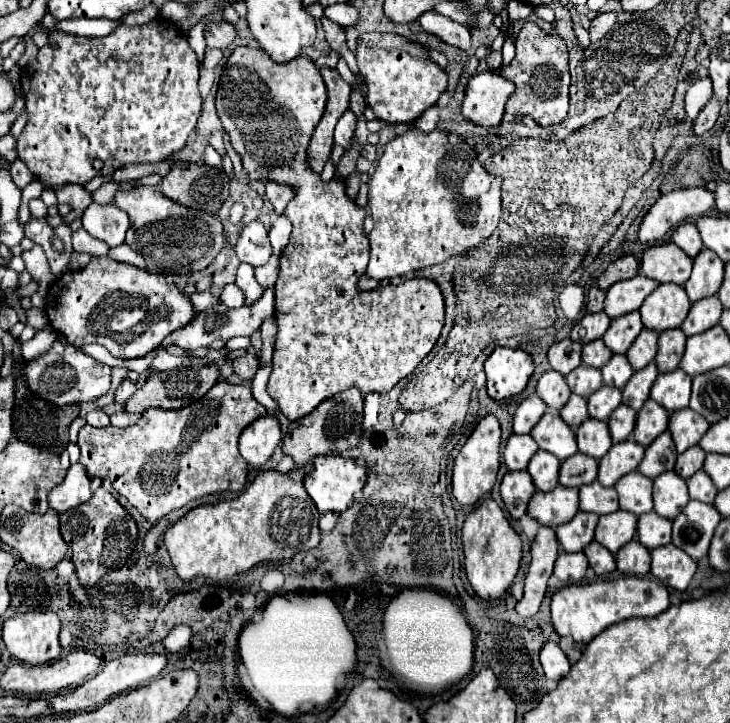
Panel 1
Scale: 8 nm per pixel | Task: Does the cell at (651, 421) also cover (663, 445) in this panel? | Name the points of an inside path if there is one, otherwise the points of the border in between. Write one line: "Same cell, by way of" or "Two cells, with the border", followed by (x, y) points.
Two cells, with the border (645, 448), (649, 447), (661, 433), (668, 430)

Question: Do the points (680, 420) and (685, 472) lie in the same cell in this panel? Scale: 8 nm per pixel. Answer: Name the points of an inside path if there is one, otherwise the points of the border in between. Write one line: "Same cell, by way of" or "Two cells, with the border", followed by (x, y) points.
Two cells, with the border (678, 454), (684, 453), (685, 451), (688, 451), (691, 447), (697, 446), (699, 444)

